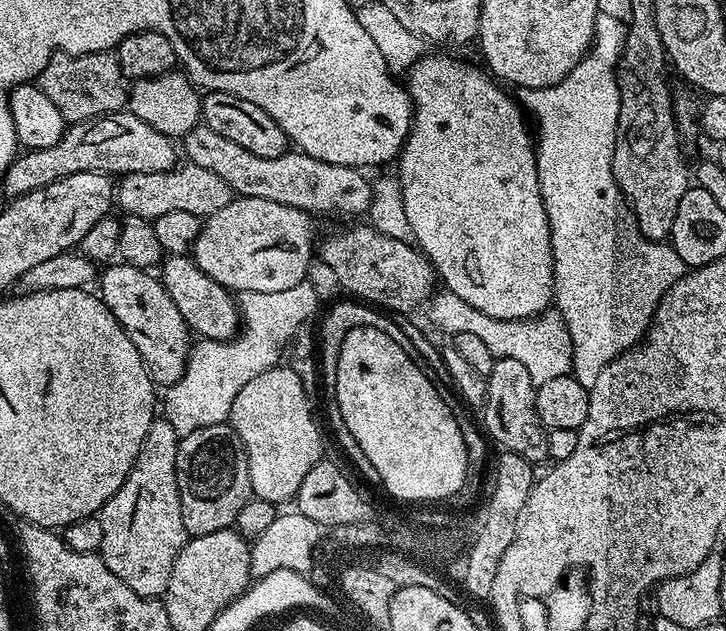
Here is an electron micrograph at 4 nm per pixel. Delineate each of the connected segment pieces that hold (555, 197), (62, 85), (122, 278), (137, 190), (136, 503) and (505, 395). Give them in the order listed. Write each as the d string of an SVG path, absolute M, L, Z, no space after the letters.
M599 14L596 18L596 29L594 30L594 40L588 53L574 66L572 73L562 82L554 86L545 88L526 88L519 93L519 103L530 113L534 121L535 146L536 146L536 169L538 170L538 182L540 183L540 197L546 210L546 218L550 226L550 242L552 243L552 294L554 297L555 311L560 313L560 317L566 322L570 342L572 343L572 370L571 375L584 388L590 389L594 386L598 374L616 356L627 352L629 348L636 347L644 339L644 333L647 332L649 324L652 323L652 317L656 315L656 307L660 305L660 300L675 286L681 278L686 275L686 265L682 258L678 256L678 250L674 250L671 243L661 242L659 240L647 240L640 233L640 222L632 212L632 207L620 192L620 187L616 185L612 163L614 162L614 146L616 145L616 131L618 130L618 114L620 113L620 87L616 81L616 67L620 61L620 55L626 42L628 33L625 21L618 18L609 18L606 14Z
M57 52L42 69L38 77L40 88L58 106L62 118L69 124L84 124L98 116L108 116L121 111L128 102L129 81L122 74L120 64L112 52L87 52L84 56L69 56L67 52Z
M123 262L105 268L108 269L105 272L103 269L98 276L98 295L112 311L117 322L124 327L130 342L134 342L148 368L153 385L167 386L178 382L188 365L188 355L194 347L194 336L182 314L178 314L174 298L166 294L164 285L151 271Z
M191 162L181 163L165 172L129 172L119 179L114 188L114 200L121 208L121 213L150 221L157 220L162 214L170 214L173 210L187 210L189 214L203 218L214 214L214 210L222 210L222 206L226 206L226 202L232 199L234 193L227 182L213 171Z
M153 420L126 482L118 486L118 490L102 505L98 513L98 519L102 522L102 542L98 554L106 562L108 569L118 578L122 578L122 582L126 582L126 586L130 586L130 590L134 590L134 594L139 596L163 597L170 582L174 562L190 539L182 522L182 506L176 477L178 446L181 439L168 420Z
M497 358L488 371L488 393L482 409L482 428L501 444L500 448L537 462L549 459L548 433L536 413L536 390L526 366L518 358Z

